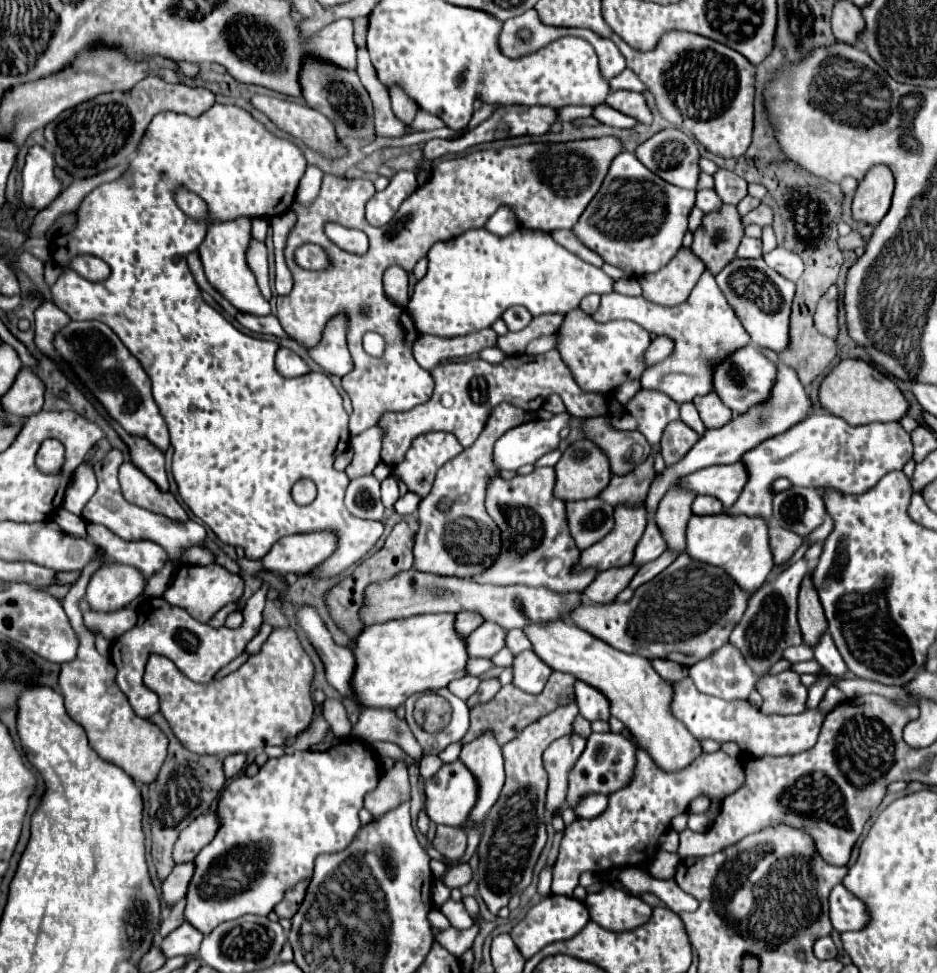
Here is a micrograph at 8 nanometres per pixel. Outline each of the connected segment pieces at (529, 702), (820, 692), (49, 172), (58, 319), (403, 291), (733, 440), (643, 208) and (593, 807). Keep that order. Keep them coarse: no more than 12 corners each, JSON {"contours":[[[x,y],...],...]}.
{"contours":[[[552,671],[538,695],[506,685],[470,711],[464,743],[494,731],[500,745],[574,701],[572,675]],[[818,677],[808,689],[806,709],[816,709],[836,677]],[[30,147],[22,169],[24,205],[42,209],[62,191],[54,157]],[[45,301],[34,313],[34,345],[58,361],[52,337],[70,318]],[[402,267],[384,273],[384,291],[400,307],[406,307],[408,273]],[[778,365],[768,403],[708,429],[654,477],[648,519],[674,481],[736,463],[812,411],[794,369]],[[634,153],[572,231],[626,277],[680,249],[696,191]],[[586,795],[576,807],[580,819],[594,819],[608,809],[606,795]]]}

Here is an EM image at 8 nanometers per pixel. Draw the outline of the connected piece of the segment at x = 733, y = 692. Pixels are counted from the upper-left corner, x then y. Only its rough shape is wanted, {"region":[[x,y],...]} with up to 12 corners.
{"region":[[732,643],[694,663],[698,691],[748,699],[758,679]]}

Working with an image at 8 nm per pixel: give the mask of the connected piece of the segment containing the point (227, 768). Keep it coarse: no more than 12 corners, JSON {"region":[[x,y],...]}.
{"region":[[228,755],[224,775],[236,777],[244,767],[246,755]]}

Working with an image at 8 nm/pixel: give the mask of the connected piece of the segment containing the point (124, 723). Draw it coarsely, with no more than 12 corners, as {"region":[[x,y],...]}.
{"region":[[91,561],[62,607],[78,655],[58,679],[66,711],[90,747],[152,783],[168,739],[134,715],[116,667],[94,647],[78,599]]}

